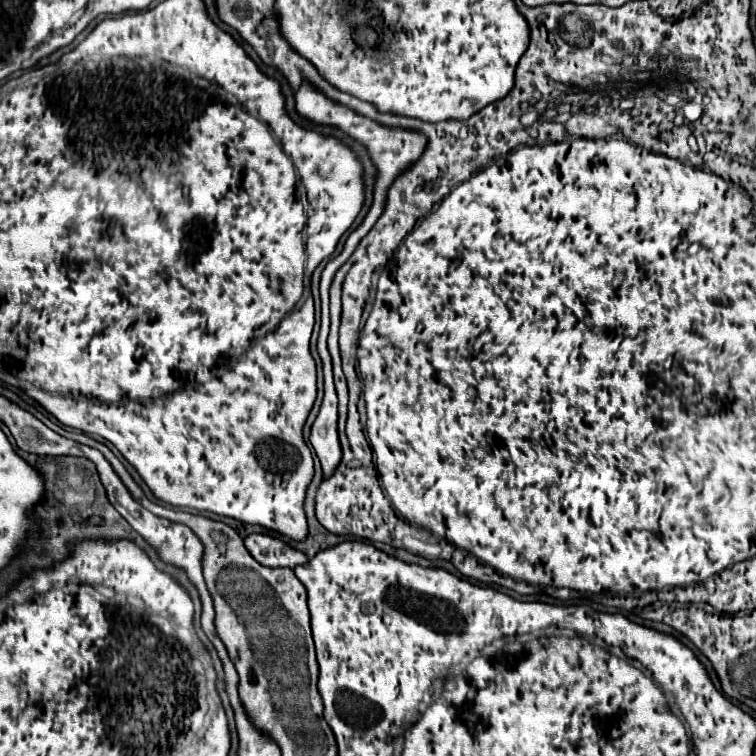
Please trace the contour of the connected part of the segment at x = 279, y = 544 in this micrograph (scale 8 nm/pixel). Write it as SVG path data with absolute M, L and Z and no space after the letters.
M250 533L244 539L244 545L250 551L250 555L266 567L294 569L296 565L302 565L308 561L308 557L302 551L290 547L280 537L272 537L272 535L264 535L264 533Z

